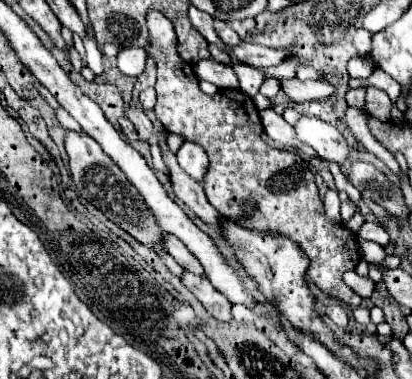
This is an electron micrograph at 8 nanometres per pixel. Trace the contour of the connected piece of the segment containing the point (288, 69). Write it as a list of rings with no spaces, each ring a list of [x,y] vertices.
[[[289,58],[278,66],[262,68],[267,77],[280,79],[291,79],[296,77],[296,68],[299,64],[307,64],[304,60],[298,58]]]

